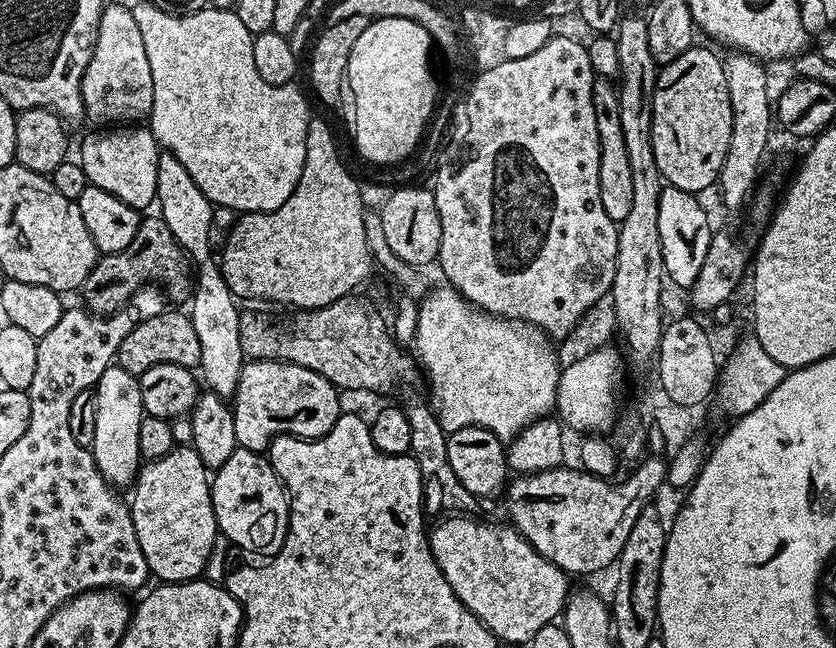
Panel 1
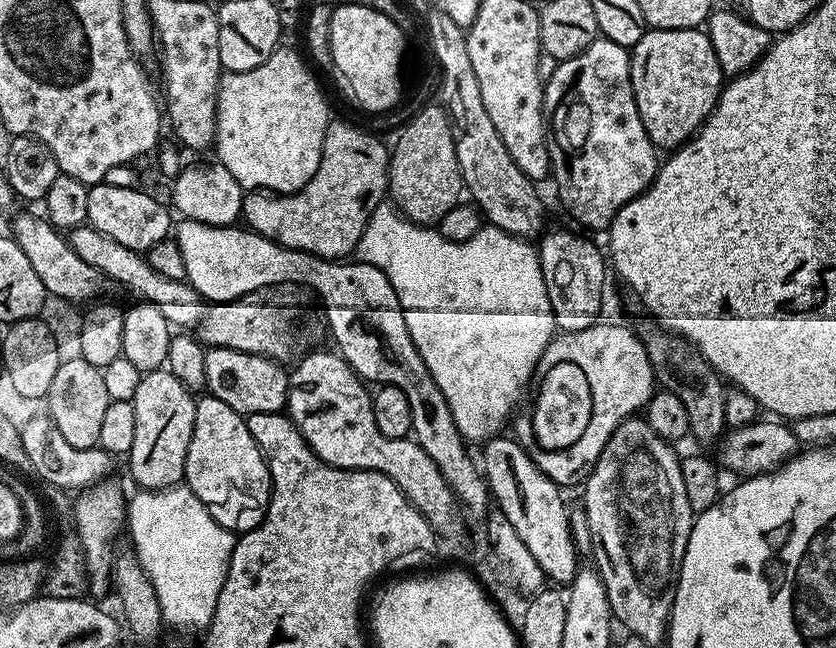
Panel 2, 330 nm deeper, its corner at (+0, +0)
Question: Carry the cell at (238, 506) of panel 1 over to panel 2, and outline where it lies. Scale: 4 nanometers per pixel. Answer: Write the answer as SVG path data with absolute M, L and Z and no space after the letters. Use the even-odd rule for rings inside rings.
M204 394L196 401L194 430L190 438L190 450L186 450L183 483L208 507L214 519L224 528L229 528L233 534L254 530L264 521L268 500L272 497L268 463L260 452L260 445L254 442L250 434L247 419L239 412L230 410L230 406L226 406L226 402L222 402L217 396Z

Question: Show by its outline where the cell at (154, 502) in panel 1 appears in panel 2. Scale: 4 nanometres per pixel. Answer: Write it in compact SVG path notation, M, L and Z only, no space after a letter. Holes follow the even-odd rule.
M167 370L145 372L132 399L134 446L126 453L128 468L141 489L164 489L179 485L184 478L186 450L194 430L197 397Z

